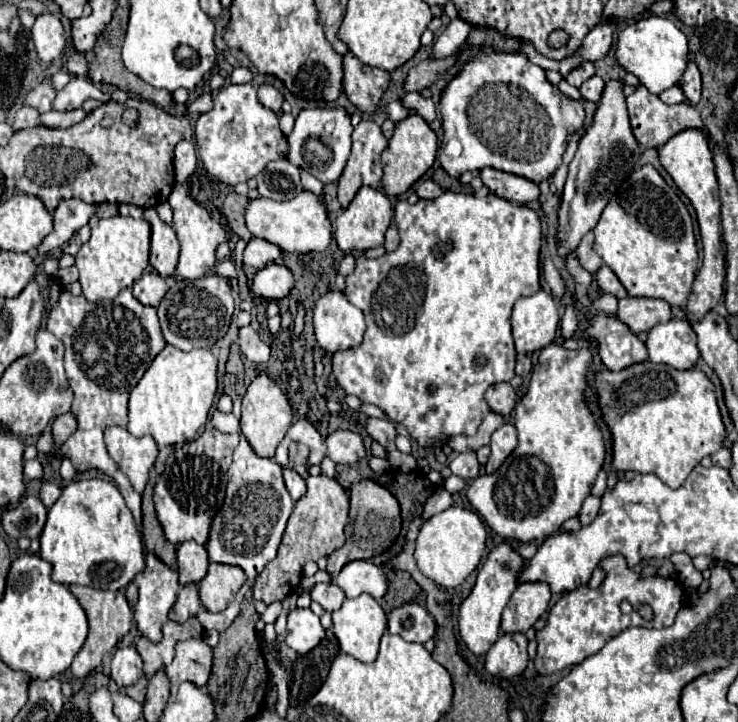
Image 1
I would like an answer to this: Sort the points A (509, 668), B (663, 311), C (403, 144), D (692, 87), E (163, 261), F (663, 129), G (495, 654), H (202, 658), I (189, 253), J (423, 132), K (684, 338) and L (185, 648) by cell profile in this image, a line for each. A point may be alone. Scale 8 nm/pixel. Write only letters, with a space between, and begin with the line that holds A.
A G
B
C J
D
E
F
H L
I
K

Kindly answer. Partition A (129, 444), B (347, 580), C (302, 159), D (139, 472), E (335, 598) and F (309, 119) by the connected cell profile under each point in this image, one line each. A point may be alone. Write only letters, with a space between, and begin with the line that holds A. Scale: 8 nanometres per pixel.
A D
B
C F
E

